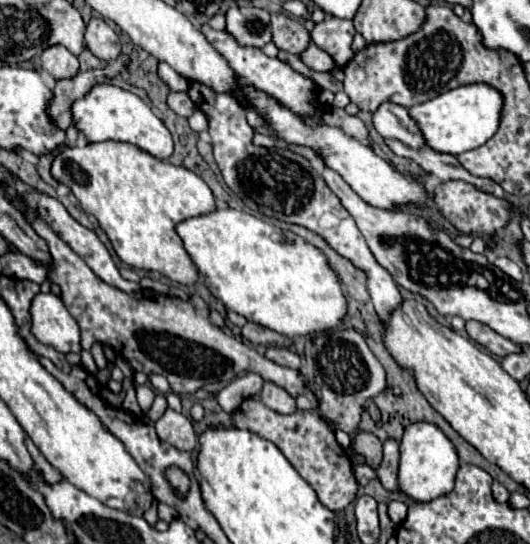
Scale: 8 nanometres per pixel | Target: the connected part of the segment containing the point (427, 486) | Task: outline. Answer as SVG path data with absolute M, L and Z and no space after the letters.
M414 423L404 429L404 437L400 441L400 471L398 485L400 491L412 501L432 501L454 489L454 477L458 471L458 455L450 439L430 423Z

